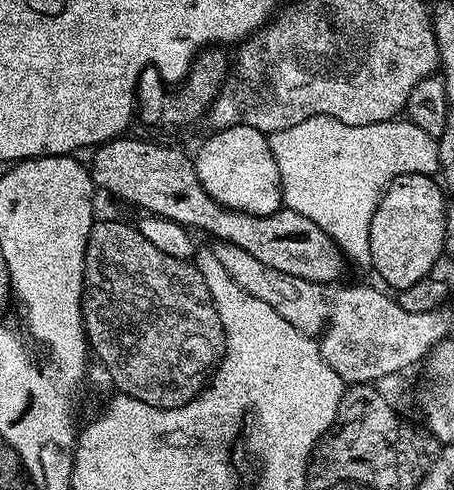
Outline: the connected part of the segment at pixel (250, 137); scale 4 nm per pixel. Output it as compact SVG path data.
M229 126L214 130L211 135L194 158L204 192L226 210L252 216L268 216L283 209L280 168L276 168L269 137L251 126Z

